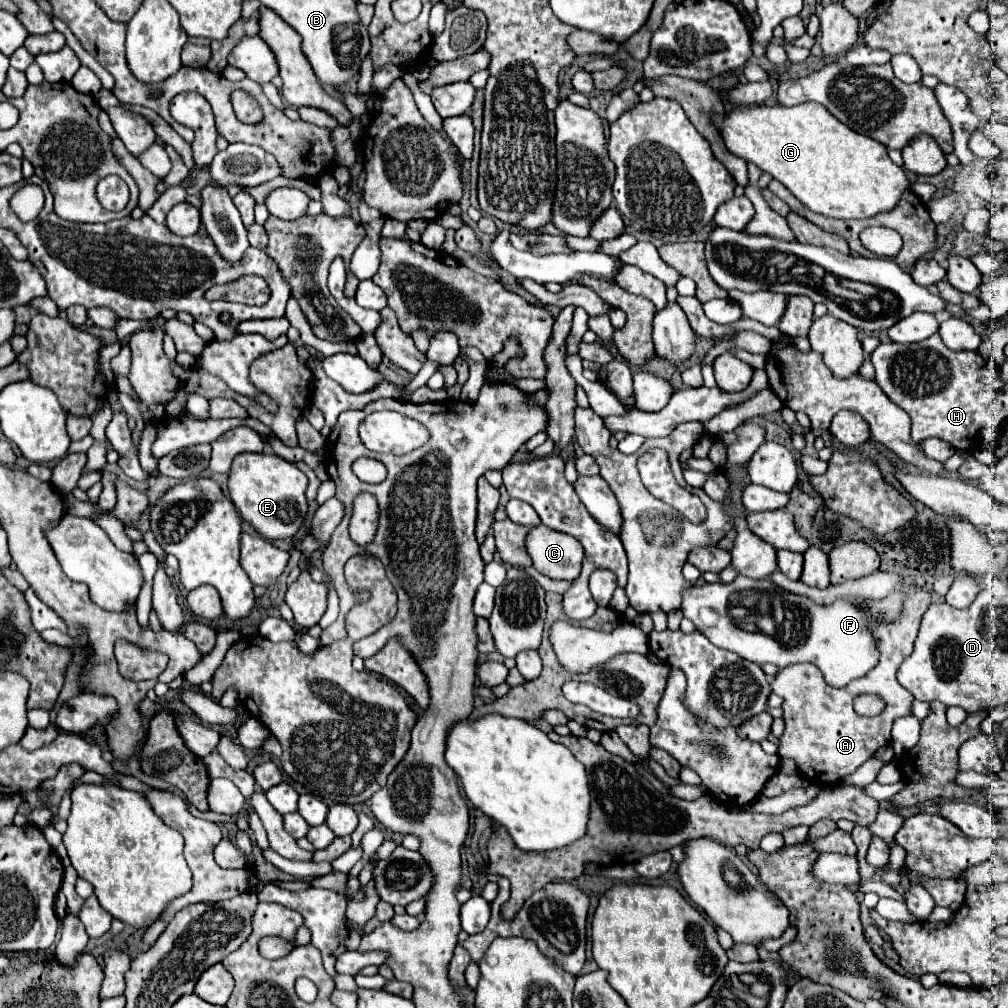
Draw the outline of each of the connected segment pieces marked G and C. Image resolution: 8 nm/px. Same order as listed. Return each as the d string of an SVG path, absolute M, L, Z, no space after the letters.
M801 103L795 107L753 105L733 109L729 115L721 117L721 121L715 123L721 129L723 141L731 153L771 173L811 211L833 219L863 219L877 213L887 213L889 209L897 207L897 201L901 201L905 189L911 187L903 167L895 165L889 159L885 145L849 129L819 103Z
M537 525L527 535L527 551L533 567L551 579L575 579L581 571L583 549L567 533Z

